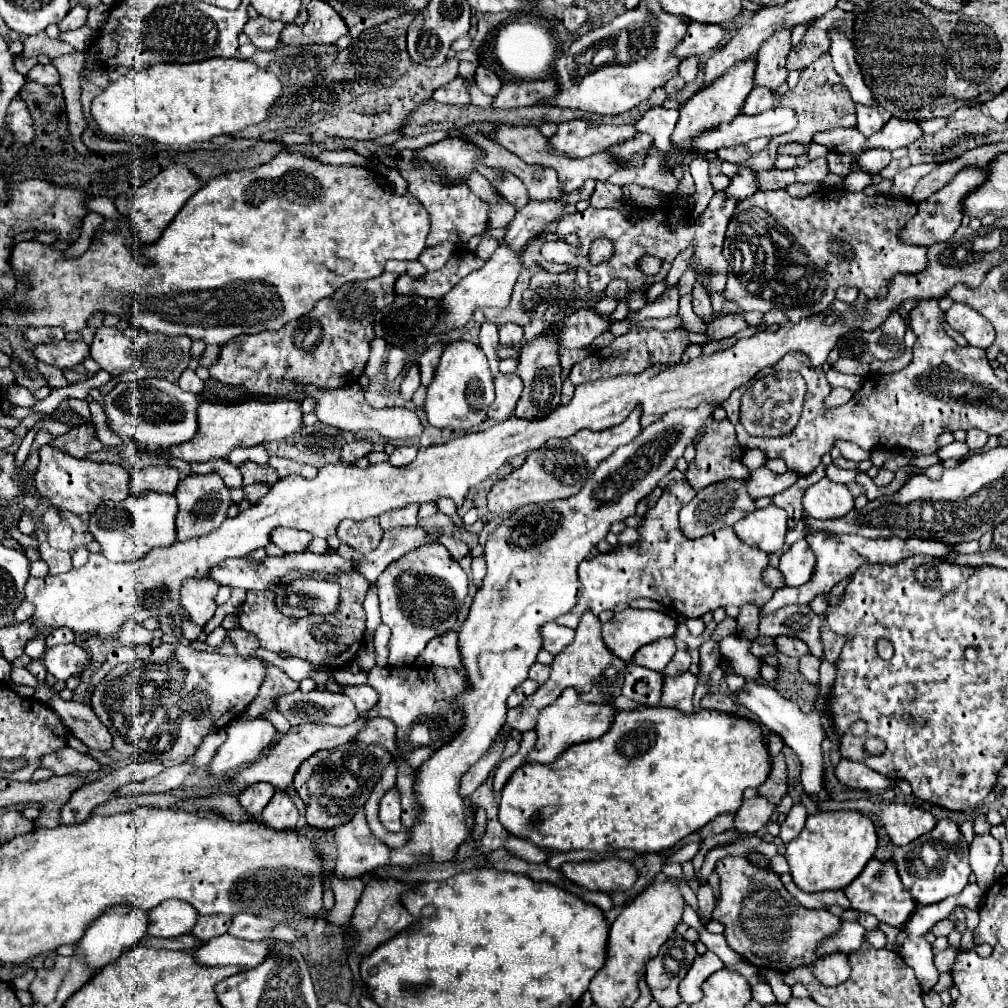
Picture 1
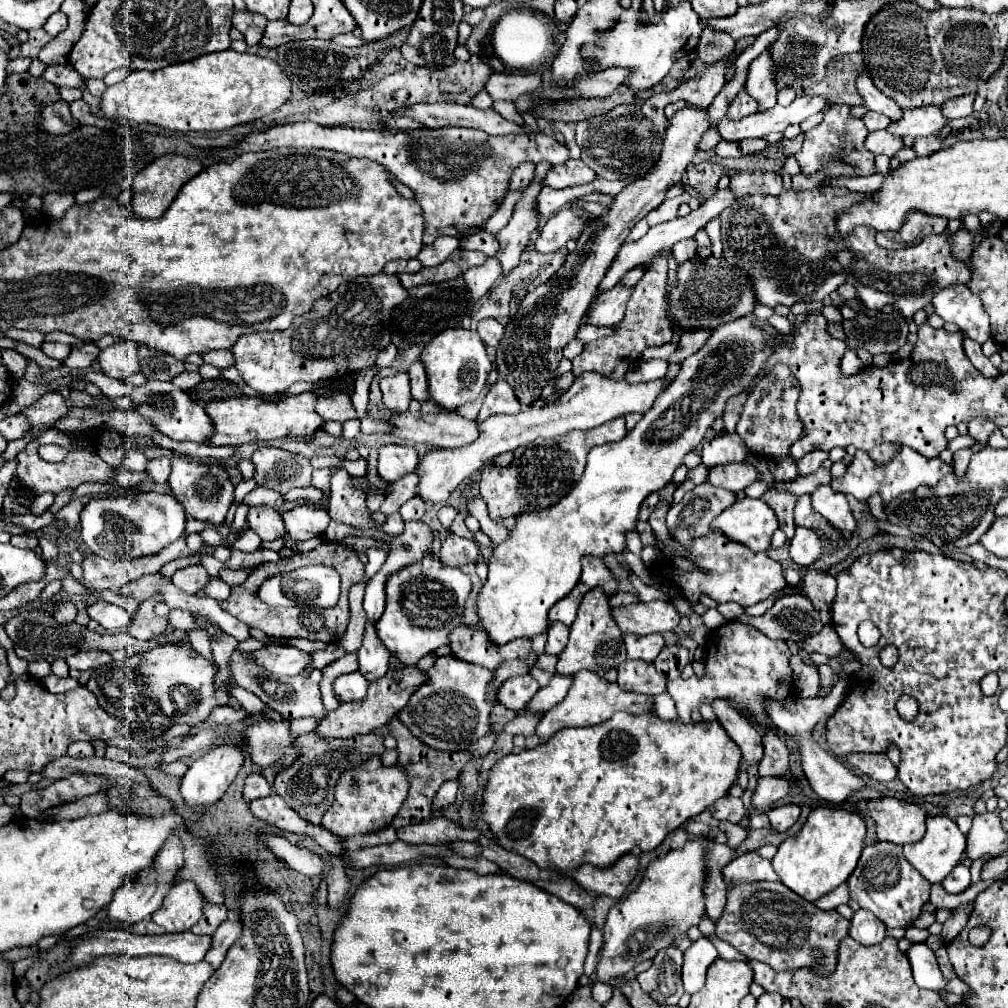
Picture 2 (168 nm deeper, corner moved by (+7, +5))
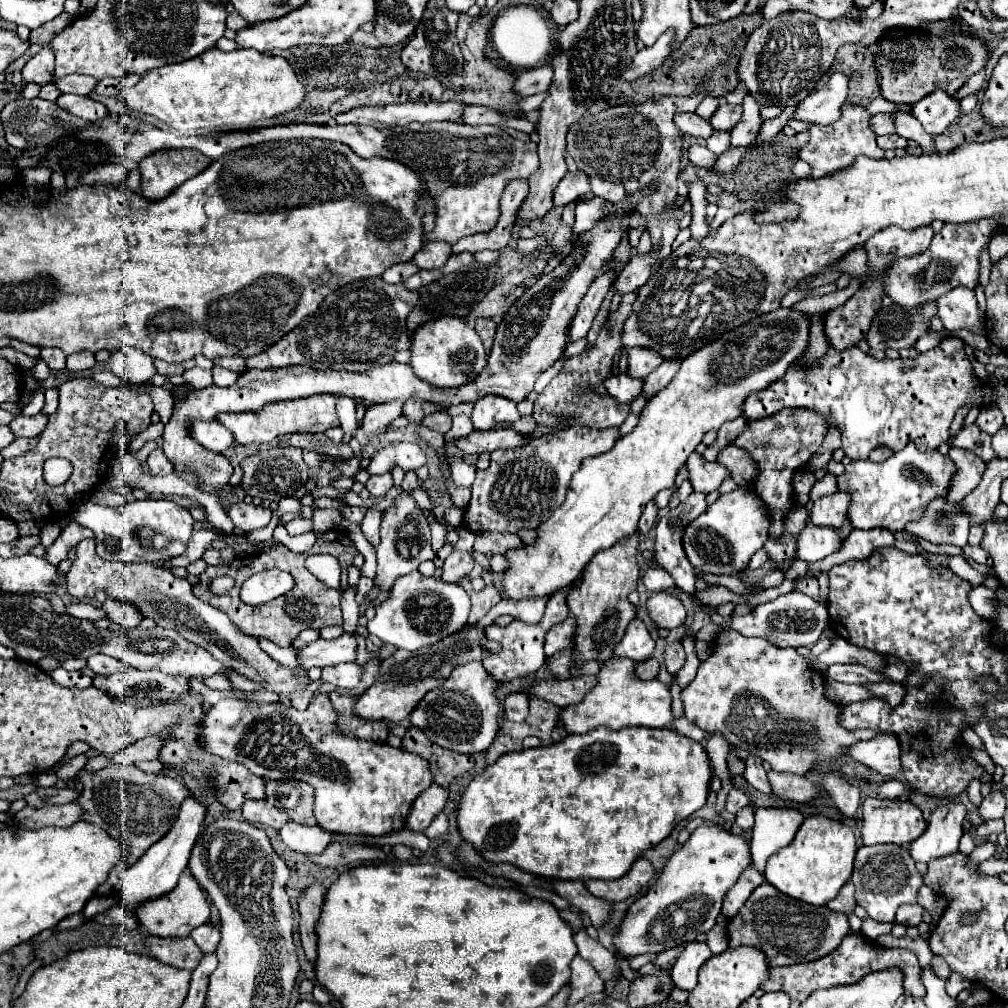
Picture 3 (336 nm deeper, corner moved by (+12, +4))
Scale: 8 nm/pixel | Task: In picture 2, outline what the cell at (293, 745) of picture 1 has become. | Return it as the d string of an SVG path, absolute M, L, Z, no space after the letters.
M403 667L403 669L389 669L385 677L373 681L367 689L367 695L361 701L351 701L351 703L341 703L339 709L331 711L325 719L321 719L315 727L315 735L317 737L331 737L331 739L345 739L345 737L353 737L355 733L371 733L383 725L387 725L387 721L391 717L397 715L397 711L401 707L405 707L407 699L413 695L413 691L425 681L427 677L417 671L415 667Z

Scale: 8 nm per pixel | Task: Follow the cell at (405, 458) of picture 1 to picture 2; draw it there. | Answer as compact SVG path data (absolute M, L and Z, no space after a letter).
M383 445L379 449L379 463L377 471L383 479L395 481L411 473L419 463L419 455L411 445Z

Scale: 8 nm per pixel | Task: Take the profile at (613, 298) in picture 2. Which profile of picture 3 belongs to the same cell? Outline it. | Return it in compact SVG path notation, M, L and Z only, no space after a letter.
M656 252L632 256L632 260L628 262L628 266L624 268L624 272L616 282L616 292L622 292L622 294L636 292L642 284L646 284L652 272L652 260L656 260Z

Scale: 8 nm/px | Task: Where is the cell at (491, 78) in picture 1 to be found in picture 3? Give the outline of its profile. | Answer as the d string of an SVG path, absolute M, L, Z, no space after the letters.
M544 64L540 68L524 70L514 84L514 92L520 96L532 96L536 92L546 92L552 84L552 66Z

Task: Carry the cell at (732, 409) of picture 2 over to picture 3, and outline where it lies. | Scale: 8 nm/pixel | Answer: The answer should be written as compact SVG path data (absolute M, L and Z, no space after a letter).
M952 336L942 340L942 344L930 352L924 352L916 358L898 358L874 360L872 356L864 354L860 348L848 348L844 352L836 352L834 348L828 354L814 362L814 364L796 364L788 368L786 376L774 382L770 388L750 394L744 404L744 416L748 420L764 418L766 406L778 408L810 408L824 416L828 426L838 426L842 432L842 448L846 456L852 460L868 460L868 454L884 444L898 452L908 442L914 442L918 450L938 448L942 442L950 438L950 424L954 414L964 404L978 404L978 406L992 406L996 402L996 390L980 388L980 380L974 378L970 358L964 350L964 340Z

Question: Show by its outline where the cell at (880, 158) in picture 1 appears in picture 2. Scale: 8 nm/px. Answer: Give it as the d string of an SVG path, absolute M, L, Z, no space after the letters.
M887 131L869 133L867 139L865 139L865 149L871 151L873 155L887 155L887 157L893 157L901 147L903 147L903 141L901 141L899 137L889 135Z

